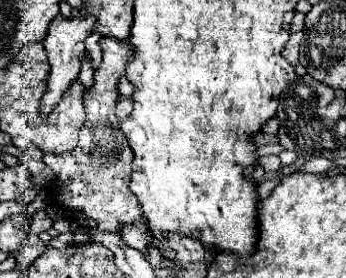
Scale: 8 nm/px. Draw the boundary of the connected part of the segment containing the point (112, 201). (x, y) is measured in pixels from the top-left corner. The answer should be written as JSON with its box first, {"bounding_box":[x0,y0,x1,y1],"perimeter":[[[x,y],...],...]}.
{"bounding_box":[43,39,143,233],"perimeter":[[[101,39],[103,61],[95,71],[95,85],[85,93],[85,111],[87,123],[79,131],[79,143],[73,151],[63,155],[45,155],[43,161],[57,173],[57,181],[51,187],[51,199],[61,207],[71,211],[85,211],[87,217],[97,221],[97,229],[117,233],[121,225],[135,223],[143,209],[129,189],[133,151],[119,129],[115,117],[117,107],[117,79],[125,75],[127,61],[133,53],[129,41],[119,39]]]}

